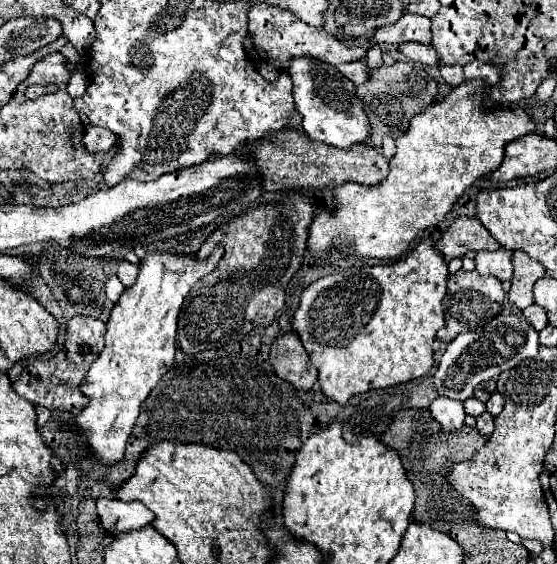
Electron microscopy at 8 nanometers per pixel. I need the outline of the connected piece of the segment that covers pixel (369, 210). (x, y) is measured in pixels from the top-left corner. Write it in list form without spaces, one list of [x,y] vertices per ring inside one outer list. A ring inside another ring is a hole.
[[[465,81],[459,87],[453,87],[447,97],[441,101],[431,103],[421,115],[415,115],[409,123],[409,129],[397,137],[397,151],[393,159],[389,161],[389,175],[369,187],[361,183],[345,183],[337,185],[333,189],[335,205],[331,209],[323,209],[319,215],[315,215],[309,237],[307,237],[307,249],[313,259],[323,259],[333,249],[347,249],[351,257],[369,257],[369,259],[397,259],[403,255],[409,247],[409,243],[417,237],[417,233],[425,231],[427,227],[439,225],[445,215],[451,211],[457,197],[463,195],[463,191],[473,185],[475,179],[495,171],[501,165],[503,149],[509,141],[523,137],[535,129],[535,123],[529,119],[525,109],[521,107],[503,107],[495,111],[483,111],[483,81]]]

